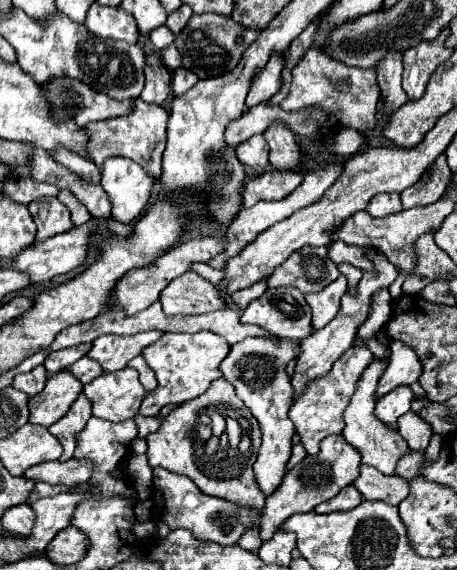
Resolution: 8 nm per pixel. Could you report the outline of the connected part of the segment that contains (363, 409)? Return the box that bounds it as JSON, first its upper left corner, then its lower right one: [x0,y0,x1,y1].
[344,358,408,474]

